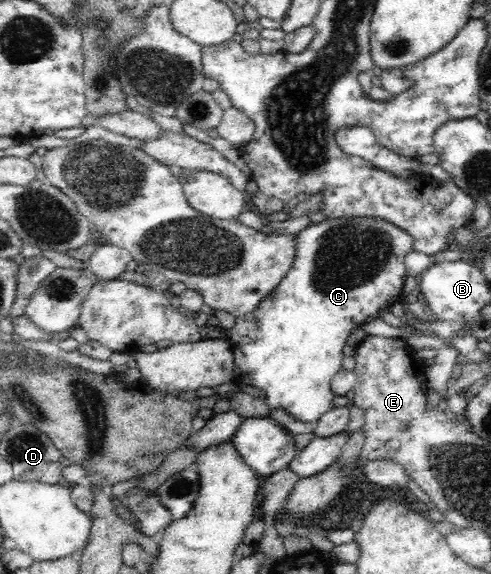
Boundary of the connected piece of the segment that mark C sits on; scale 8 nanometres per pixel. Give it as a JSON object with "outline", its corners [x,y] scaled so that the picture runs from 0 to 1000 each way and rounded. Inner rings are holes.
{"outline":[[[721,378],[692,380],[690,385],[658,385],[648,387],[648,390],[635,389],[627,392],[619,401],[609,404],[601,456],[593,470],[576,483],[570,497],[562,498],[562,502],[530,526],[517,544],[497,547],[497,551],[479,556],[475,568],[462,575],[462,589],[470,598],[473,615],[477,615],[479,659],[475,662],[538,679],[540,690],[536,695],[550,714],[572,711],[587,725],[595,725],[595,728],[611,735],[648,735],[654,725],[678,709],[682,686],[676,683],[674,666],[678,655],[695,643],[697,625],[701,624],[699,606],[707,601],[713,582],[743,561],[766,554],[764,549],[770,544],[804,526],[815,526],[815,519],[823,519],[819,514],[819,500],[831,481],[827,463],[823,462],[823,446],[835,437],[843,437],[839,413],[788,385]]]}

